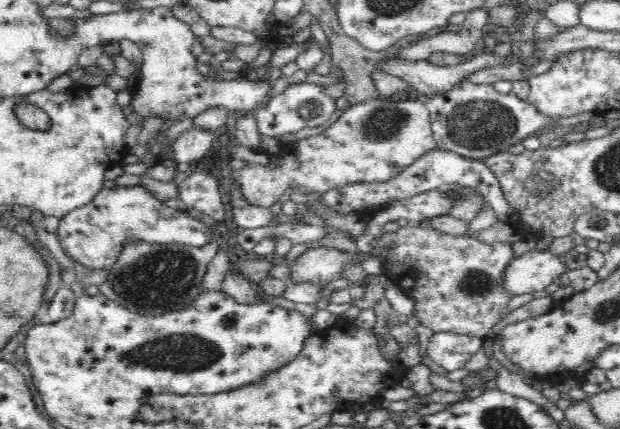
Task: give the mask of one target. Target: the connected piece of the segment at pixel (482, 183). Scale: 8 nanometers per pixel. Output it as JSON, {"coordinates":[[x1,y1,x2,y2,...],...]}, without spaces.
{"coordinates":[[440,147,424,153,422,157,404,167,396,177,388,181,382,183,348,183,348,185,325,191,319,200,324,206,328,206,340,214,356,214,360,218,370,219,379,209,391,206,394,202,411,198,420,192,454,184,477,189,478,193,481,193,483,199,487,201,487,205,496,210,499,220,506,222,512,213,512,208,508,205,508,200,504,198,504,192,500,188,500,182,488,164,485,164,483,160,466,158,454,151]]}

